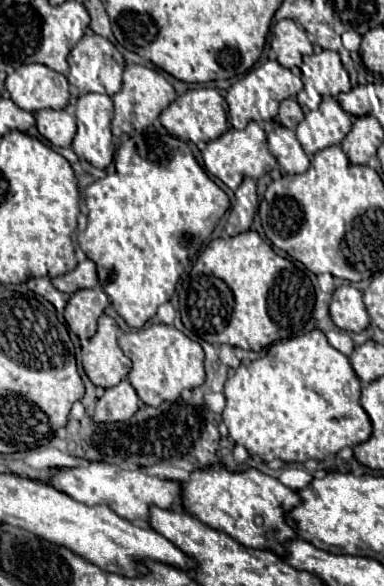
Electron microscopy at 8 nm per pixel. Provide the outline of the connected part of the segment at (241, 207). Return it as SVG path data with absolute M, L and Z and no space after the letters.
M247 177L234 192L235 203L228 213L226 231L229 235L235 236L241 231L247 231L251 227L253 215L257 211L257 191L255 191L255 179Z

